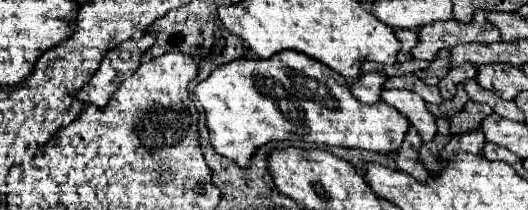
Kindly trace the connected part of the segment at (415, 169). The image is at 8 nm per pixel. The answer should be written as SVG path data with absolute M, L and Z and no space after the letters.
M410 125L408 133L406 133L406 137L402 141L402 147L398 149L398 153L394 153L394 161L396 161L396 165L398 165L400 171L410 173L418 181L426 181L428 171L418 161L420 143L422 143L422 139L420 139L418 131L414 129L414 125Z

